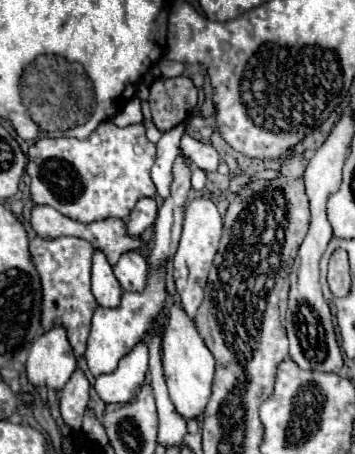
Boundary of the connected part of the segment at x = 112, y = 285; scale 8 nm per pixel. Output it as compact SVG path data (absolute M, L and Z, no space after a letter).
M100 250L94 252L94 264L92 264L92 292L100 306L116 306L120 302L122 288L112 272L112 266L100 254Z

